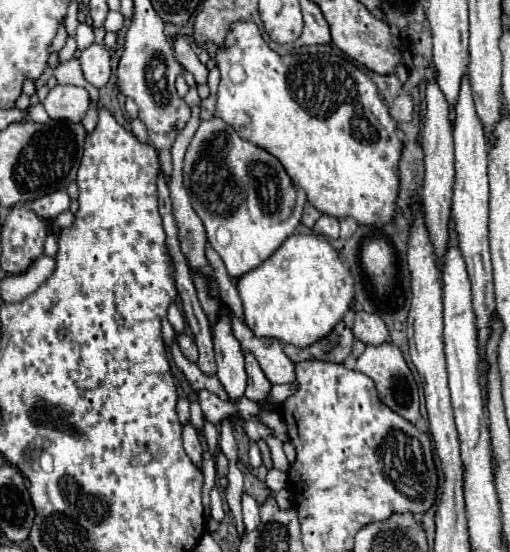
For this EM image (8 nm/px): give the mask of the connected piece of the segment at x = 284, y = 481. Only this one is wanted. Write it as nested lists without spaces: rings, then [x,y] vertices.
[[[270,469],[268,475],[266,475],[266,485],[268,485],[274,493],[278,493],[280,489],[284,489],[284,487],[288,485],[288,473],[278,471],[278,469]]]

